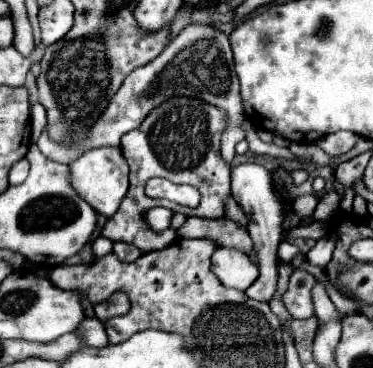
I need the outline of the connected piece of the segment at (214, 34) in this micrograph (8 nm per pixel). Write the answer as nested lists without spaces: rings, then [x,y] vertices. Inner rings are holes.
[[[190,24],[186,26],[170,44],[166,50],[156,56],[152,62],[138,66],[132,70],[120,90],[112,96],[110,104],[106,110],[100,114],[100,118],[92,124],[86,140],[82,142],[82,147],[76,144],[60,144],[54,142],[48,136],[48,128],[44,128],[42,136],[38,138],[36,146],[48,156],[50,160],[70,165],[78,159],[84,152],[102,148],[102,146],[120,146],[120,138],[138,128],[142,120],[160,104],[168,102],[174,96],[188,96],[188,98],[198,98],[202,102],[214,104],[222,112],[226,112],[226,132],[222,138],[222,156],[224,160],[232,162],[234,158],[234,146],[246,138],[246,132],[242,130],[242,124],[246,120],[244,108],[242,108],[242,98],[240,98],[240,84],[238,76],[234,72],[234,62],[232,62],[232,50],[228,36],[212,26],[202,26],[202,24]]]

